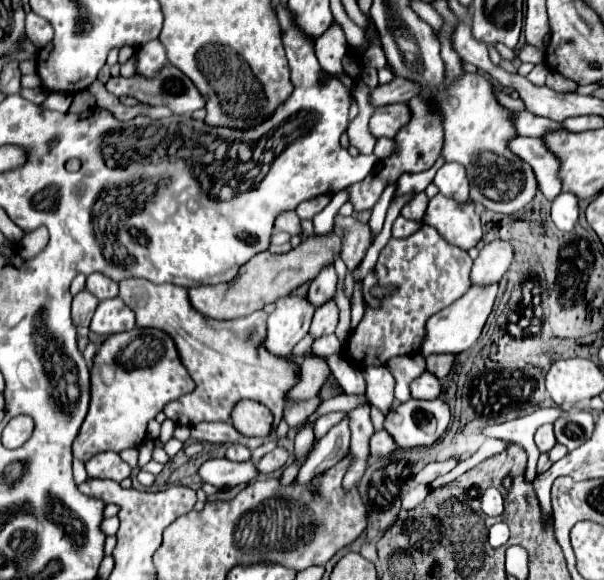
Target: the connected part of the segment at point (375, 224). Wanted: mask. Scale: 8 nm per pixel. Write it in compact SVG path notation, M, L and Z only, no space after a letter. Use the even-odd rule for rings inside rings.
M395 184L387 186L387 188L385 188L385 192L383 192L383 196L381 196L381 200L377 202L377 206L375 206L375 208L373 208L373 212L371 212L371 218L369 218L369 228L371 228L373 238L375 238L375 236L381 232L381 228L383 228L385 214L387 214L387 208L389 208L389 204L391 204L393 192L395 192Z

